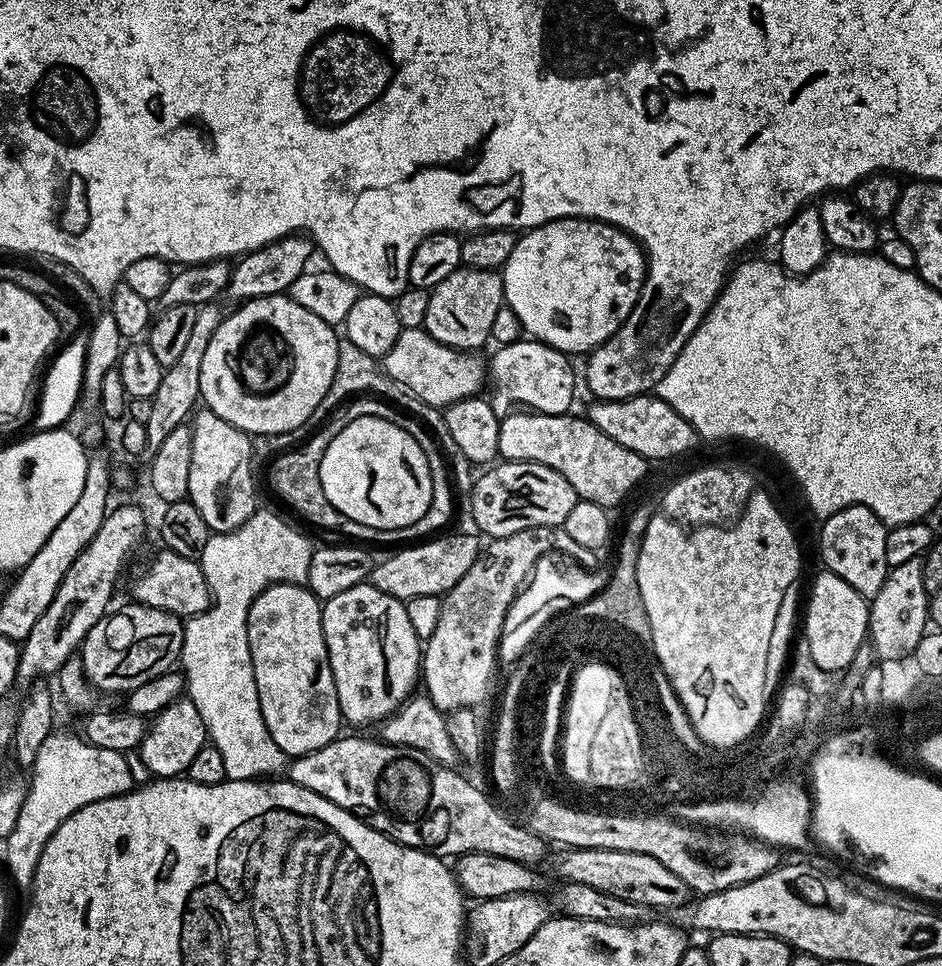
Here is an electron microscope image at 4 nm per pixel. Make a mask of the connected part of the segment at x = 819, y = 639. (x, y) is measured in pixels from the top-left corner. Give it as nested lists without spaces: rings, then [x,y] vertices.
[[[821,571],[821,576],[812,584],[812,597],[808,600],[808,613],[804,616],[804,635],[810,657],[822,670],[840,674],[851,664],[868,634],[869,601],[854,590],[842,578],[830,571]]]

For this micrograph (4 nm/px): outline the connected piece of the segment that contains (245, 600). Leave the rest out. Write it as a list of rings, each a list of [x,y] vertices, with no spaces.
[[[258,510],[253,516],[246,518],[246,522],[242,522],[242,526],[238,526],[234,530],[230,530],[229,532],[212,532],[206,542],[206,550],[202,550],[202,554],[200,555],[198,563],[208,583],[208,589],[212,592],[212,604],[202,614],[190,616],[184,620],[184,641],[182,642],[182,650],[180,651],[178,664],[182,669],[182,675],[186,681],[187,699],[191,700],[193,706],[196,707],[196,713],[202,718],[204,731],[210,744],[217,747],[219,753],[222,754],[227,779],[255,780],[257,778],[272,778],[277,774],[283,773],[290,763],[290,757],[280,749],[278,742],[274,742],[274,738],[270,738],[270,730],[266,730],[266,722],[262,718],[262,706],[258,702],[258,686],[254,682],[254,662],[252,661],[250,642],[248,641],[248,615],[250,614],[250,606],[256,601],[258,594],[262,594],[270,586],[274,586],[275,584],[307,585],[307,575],[309,573],[313,549],[314,544],[311,544],[298,529],[291,528],[282,517],[275,516],[272,512]]]

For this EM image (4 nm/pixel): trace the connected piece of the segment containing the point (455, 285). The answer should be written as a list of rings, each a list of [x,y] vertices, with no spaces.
[[[458,267],[450,278],[442,278],[430,289],[430,310],[426,310],[423,329],[438,342],[461,352],[480,350],[492,336],[492,327],[505,307],[504,277],[499,271]]]

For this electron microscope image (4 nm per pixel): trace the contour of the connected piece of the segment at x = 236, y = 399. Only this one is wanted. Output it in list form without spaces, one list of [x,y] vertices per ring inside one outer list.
[[[288,294],[246,300],[237,308],[240,308],[237,312],[229,311],[225,315],[210,338],[210,346],[206,346],[200,383],[203,403],[218,418],[226,418],[226,422],[253,437],[282,434],[308,424],[314,410],[318,410],[318,402],[326,398],[330,382],[334,382],[334,370],[338,370],[341,337],[337,329],[322,322],[318,314],[310,314],[306,306],[298,306]]]

